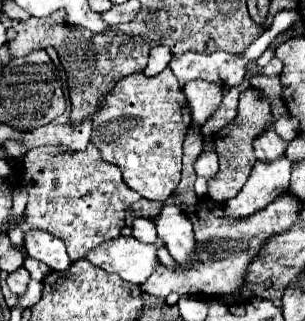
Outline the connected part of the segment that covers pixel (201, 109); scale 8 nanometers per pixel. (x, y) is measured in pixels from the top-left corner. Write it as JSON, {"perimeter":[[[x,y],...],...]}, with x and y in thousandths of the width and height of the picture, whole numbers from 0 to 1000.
{"perimeter":[[[623,249],[623,262],[603,268],[603,287],[623,318],[630,380],[643,393],[662,393],[728,318],[728,274],[682,262],[682,249]]]}

